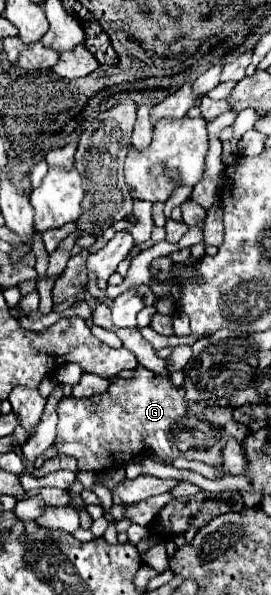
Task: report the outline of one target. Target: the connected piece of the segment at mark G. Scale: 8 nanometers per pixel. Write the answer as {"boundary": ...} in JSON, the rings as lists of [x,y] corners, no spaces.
{"boundary":[[[138,365],[136,375],[132,379],[116,379],[108,391],[88,397],[74,399],[64,397],[58,403],[58,435],[54,441],[56,455],[68,455],[78,461],[80,471],[102,471],[124,467],[132,457],[142,455],[142,451],[152,451],[160,459],[196,459],[208,465],[220,465],[220,451],[224,443],[234,437],[242,441],[248,429],[232,419],[232,407],[208,407],[204,403],[188,403],[184,399],[184,389],[174,387],[168,375],[158,375]]]}

